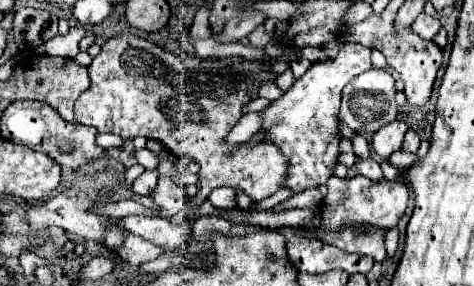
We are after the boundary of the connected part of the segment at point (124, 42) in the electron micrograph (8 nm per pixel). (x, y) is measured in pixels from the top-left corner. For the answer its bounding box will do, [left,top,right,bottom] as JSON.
[75,33,289,203]

